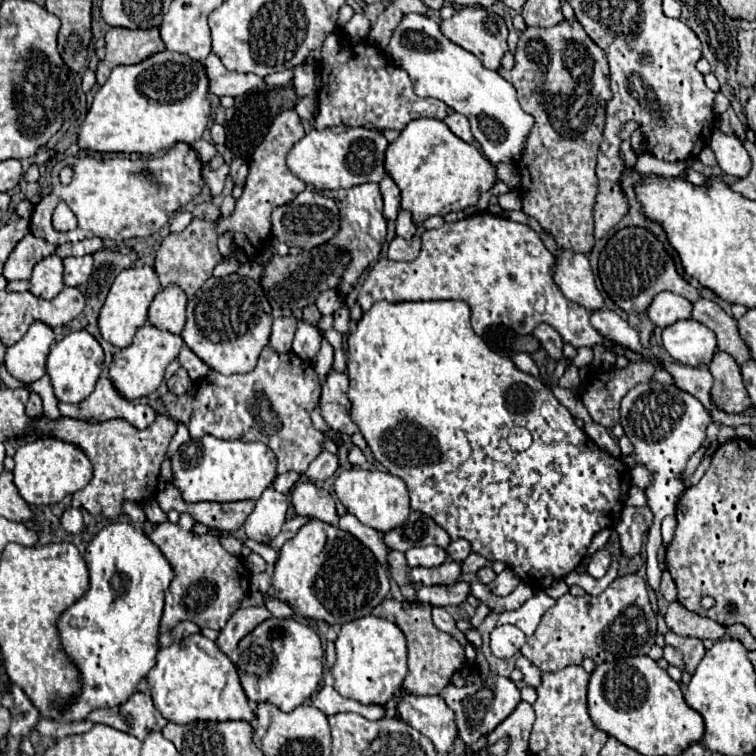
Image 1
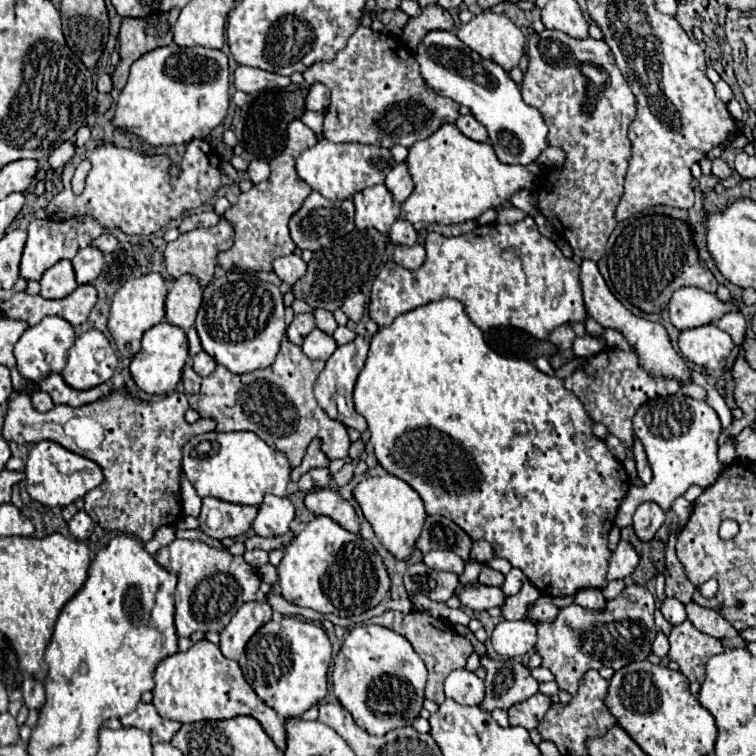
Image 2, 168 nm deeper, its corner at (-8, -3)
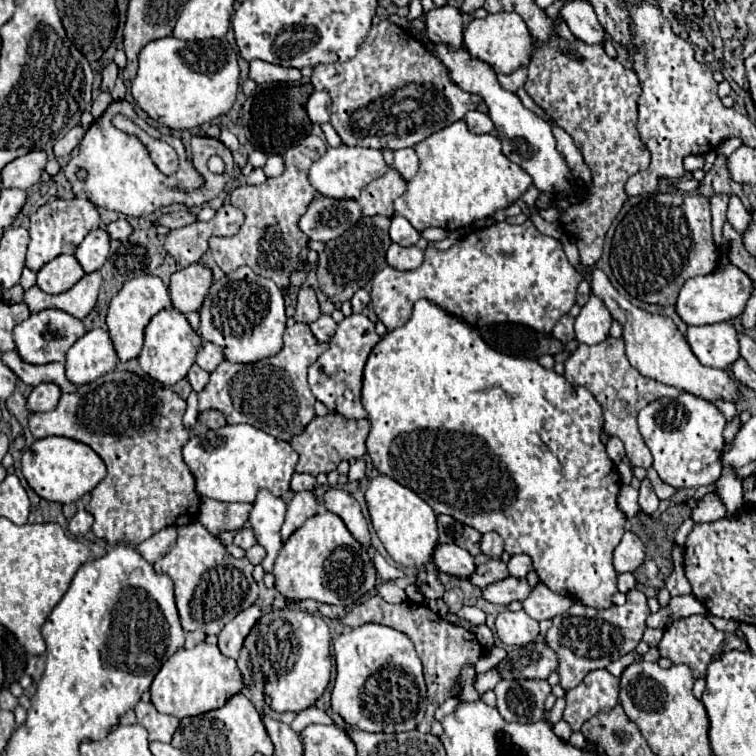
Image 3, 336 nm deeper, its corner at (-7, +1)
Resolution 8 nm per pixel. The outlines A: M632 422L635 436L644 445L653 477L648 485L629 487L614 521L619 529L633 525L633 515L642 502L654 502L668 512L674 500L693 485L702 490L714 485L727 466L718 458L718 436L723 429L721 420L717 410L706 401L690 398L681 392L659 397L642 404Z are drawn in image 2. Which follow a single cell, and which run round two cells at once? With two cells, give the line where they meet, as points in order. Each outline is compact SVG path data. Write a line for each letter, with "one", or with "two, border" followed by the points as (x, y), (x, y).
A: one

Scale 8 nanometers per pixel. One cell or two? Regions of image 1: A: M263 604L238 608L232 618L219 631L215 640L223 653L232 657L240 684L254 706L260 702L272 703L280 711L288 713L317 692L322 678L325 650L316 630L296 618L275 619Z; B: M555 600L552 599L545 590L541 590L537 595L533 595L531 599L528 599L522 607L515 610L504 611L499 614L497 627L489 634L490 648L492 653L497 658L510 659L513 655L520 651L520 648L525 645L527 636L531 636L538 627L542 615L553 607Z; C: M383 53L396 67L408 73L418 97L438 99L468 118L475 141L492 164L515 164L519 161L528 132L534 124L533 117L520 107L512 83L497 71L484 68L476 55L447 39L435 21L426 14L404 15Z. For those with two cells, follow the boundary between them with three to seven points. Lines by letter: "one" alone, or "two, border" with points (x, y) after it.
A: two, border (270, 617), (260, 622), (236, 645), (233, 655)
B: two, border (497, 626), (506, 623), (513, 624), (526, 636)
C: one

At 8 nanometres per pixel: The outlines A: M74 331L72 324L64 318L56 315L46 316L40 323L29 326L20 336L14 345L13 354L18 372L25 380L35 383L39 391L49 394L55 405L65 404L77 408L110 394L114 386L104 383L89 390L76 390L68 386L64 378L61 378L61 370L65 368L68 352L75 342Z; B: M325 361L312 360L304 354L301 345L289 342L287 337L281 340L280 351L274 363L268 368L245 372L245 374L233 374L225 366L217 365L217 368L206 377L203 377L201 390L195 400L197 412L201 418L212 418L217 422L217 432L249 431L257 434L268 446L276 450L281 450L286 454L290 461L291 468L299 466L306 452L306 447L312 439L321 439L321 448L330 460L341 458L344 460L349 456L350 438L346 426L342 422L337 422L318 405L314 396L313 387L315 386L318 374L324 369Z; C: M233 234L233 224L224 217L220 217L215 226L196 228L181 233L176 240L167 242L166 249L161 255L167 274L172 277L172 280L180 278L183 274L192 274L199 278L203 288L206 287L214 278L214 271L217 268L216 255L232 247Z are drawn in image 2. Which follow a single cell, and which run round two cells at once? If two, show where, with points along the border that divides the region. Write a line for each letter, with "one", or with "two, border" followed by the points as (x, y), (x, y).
A: two, border (60, 373), (50, 373), (46, 377), (34, 382)
B: one
C: one

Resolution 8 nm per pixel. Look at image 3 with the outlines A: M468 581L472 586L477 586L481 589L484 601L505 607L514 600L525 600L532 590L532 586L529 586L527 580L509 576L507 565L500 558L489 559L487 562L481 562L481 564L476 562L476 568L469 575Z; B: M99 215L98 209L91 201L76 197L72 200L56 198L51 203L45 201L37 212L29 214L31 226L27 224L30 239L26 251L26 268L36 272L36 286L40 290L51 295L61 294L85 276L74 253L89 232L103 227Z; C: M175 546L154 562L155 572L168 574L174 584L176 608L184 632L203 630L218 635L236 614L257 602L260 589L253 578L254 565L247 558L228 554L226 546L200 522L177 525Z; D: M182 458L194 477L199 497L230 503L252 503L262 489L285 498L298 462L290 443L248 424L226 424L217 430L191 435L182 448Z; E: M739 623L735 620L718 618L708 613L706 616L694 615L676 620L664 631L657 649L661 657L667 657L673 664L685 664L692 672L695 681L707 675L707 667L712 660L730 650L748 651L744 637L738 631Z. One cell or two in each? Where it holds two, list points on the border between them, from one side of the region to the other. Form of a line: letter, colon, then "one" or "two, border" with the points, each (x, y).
A: two, border (508, 576), (489, 583), (481, 589)
B: two, border (73, 255), (65, 253), (57, 255), (36, 273)
C: one
D: one
E: two, border (706, 616), (717, 629), (736, 632)

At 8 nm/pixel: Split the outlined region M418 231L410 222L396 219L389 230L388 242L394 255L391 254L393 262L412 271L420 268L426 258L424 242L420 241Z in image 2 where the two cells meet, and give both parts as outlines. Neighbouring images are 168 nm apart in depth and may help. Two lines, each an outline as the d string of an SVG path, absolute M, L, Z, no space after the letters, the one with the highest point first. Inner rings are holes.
M396 219L389 230L388 242L390 246L405 245L415 246L417 242L420 242L420 238L417 235L418 231L414 229L414 226L410 222L402 219Z
M420 241L415 246L395 245L392 246L391 252L394 250L394 255L391 254L393 262L412 271L420 268L424 264L426 258L426 249L424 242Z

